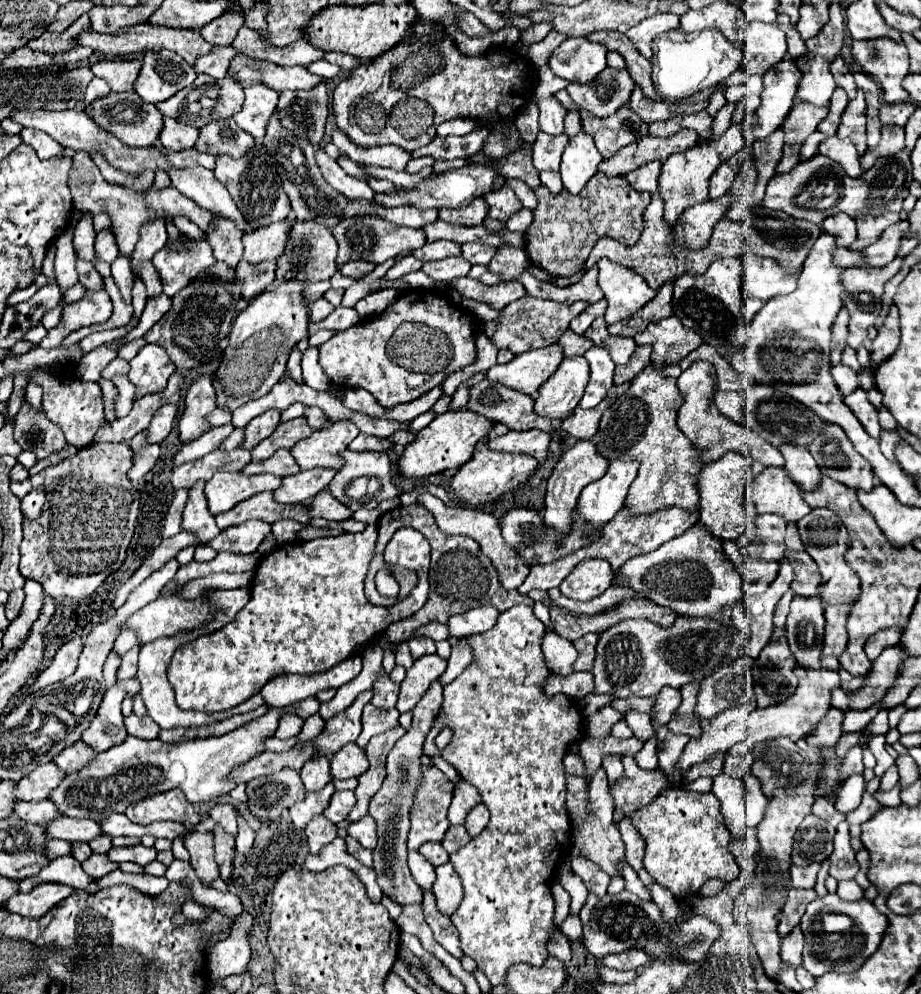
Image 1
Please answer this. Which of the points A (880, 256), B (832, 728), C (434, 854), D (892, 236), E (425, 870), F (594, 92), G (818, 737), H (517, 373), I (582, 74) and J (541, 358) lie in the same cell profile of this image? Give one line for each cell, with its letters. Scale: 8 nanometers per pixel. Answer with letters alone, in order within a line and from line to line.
A D
B G
C
E
F
H J
I

